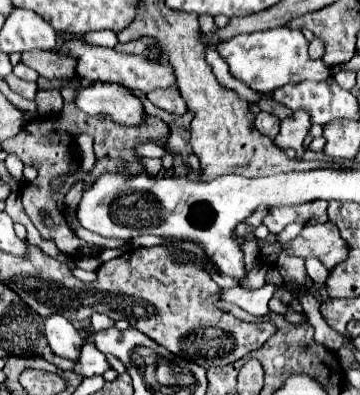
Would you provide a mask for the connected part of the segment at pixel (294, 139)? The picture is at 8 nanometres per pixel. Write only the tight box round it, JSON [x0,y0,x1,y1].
[275,110,311,158]

